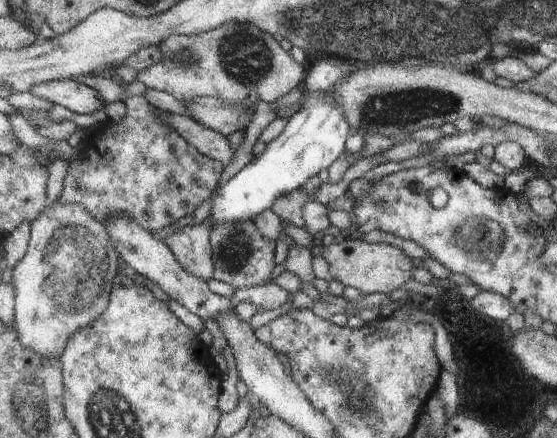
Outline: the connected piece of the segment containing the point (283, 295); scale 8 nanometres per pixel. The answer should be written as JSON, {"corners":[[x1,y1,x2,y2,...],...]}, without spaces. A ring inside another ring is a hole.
{"corners":[[271,281,264,286,241,288,235,292,234,299,237,303,243,301,254,303,259,311,263,311,279,309,279,307,287,305,293,299,293,293]]}

